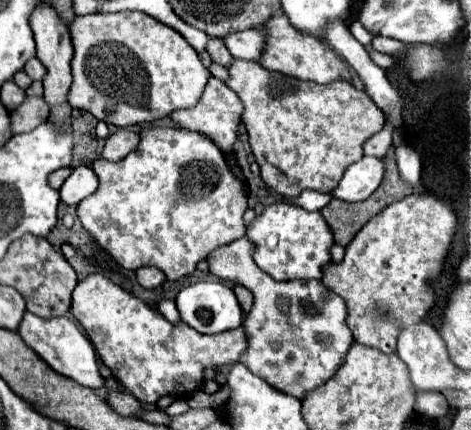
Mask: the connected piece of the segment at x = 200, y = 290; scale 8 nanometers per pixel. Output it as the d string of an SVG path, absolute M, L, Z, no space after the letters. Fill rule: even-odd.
M204 281L204 283L196 283L196 285L188 285L184 287L178 297L176 297L176 307L180 311L182 321L186 321L186 325L190 325L192 329L196 329L198 333L210 335L210 333L222 333L222 331L230 331L242 325L242 309L236 301L234 291L224 285L224 283L212 283L212 281Z

